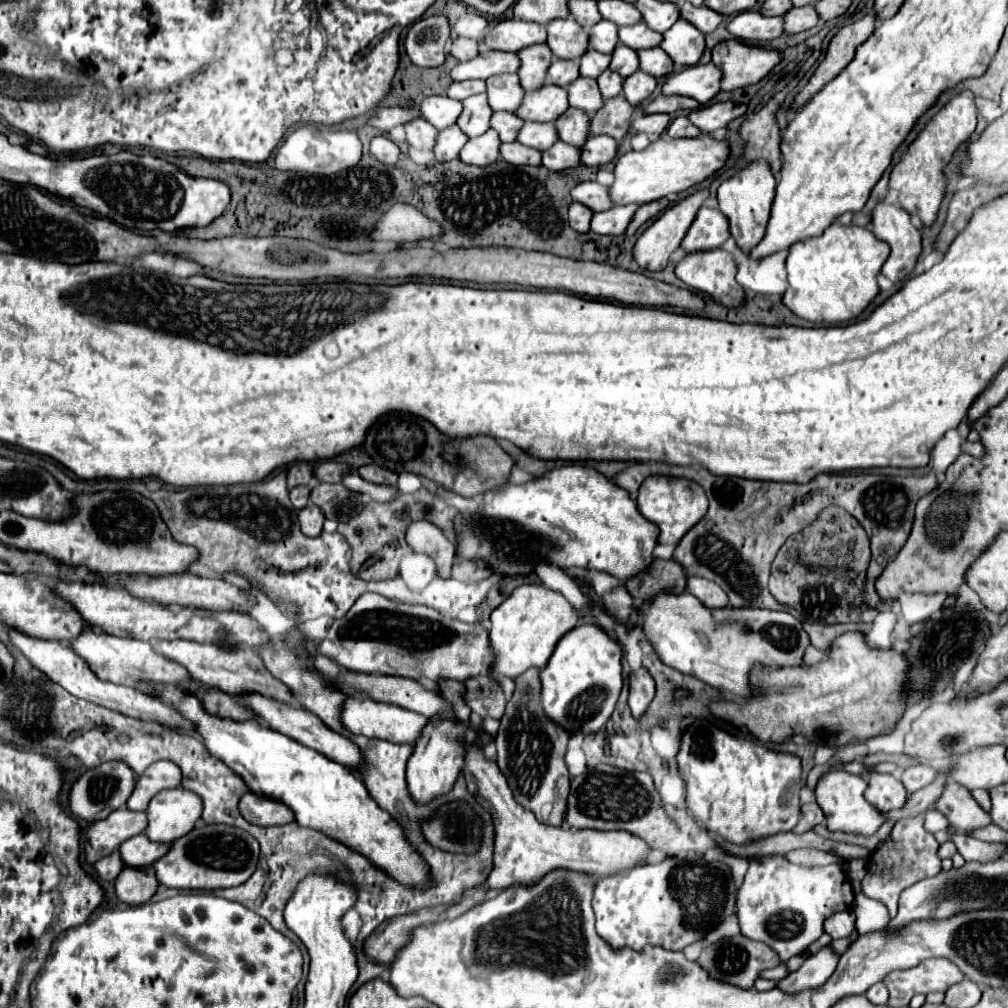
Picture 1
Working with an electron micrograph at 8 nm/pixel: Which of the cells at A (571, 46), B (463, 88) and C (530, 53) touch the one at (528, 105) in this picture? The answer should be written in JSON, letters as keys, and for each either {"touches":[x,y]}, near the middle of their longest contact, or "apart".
{"A":"apart","B":"apart","C":{"touches":[536,88]}}

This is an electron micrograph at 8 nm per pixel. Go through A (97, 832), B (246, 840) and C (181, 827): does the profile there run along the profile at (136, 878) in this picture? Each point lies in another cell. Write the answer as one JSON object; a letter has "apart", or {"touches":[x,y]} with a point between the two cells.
{"A":"apart","B":{"touches":[155,874]},"C":"apart"}

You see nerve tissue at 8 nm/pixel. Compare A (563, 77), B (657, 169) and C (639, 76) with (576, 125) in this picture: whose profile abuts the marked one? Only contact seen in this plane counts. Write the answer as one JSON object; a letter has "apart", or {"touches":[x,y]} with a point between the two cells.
{"A":"apart","B":"apart","C":"apart"}

